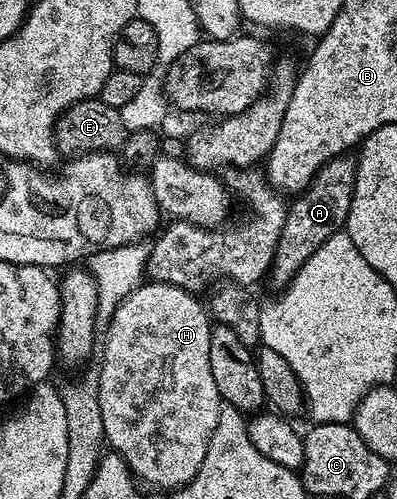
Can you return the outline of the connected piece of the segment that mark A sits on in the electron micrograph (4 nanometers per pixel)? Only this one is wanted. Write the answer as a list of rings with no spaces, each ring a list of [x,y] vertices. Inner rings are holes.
[[[351,154],[335,156],[309,182],[307,189],[298,193],[288,203],[285,226],[281,226],[281,238],[277,242],[277,250],[273,254],[273,262],[269,280],[278,286],[291,283],[301,266],[313,258],[315,251],[333,234],[344,231],[349,218],[349,206],[353,202],[353,186],[355,185],[355,161]]]

